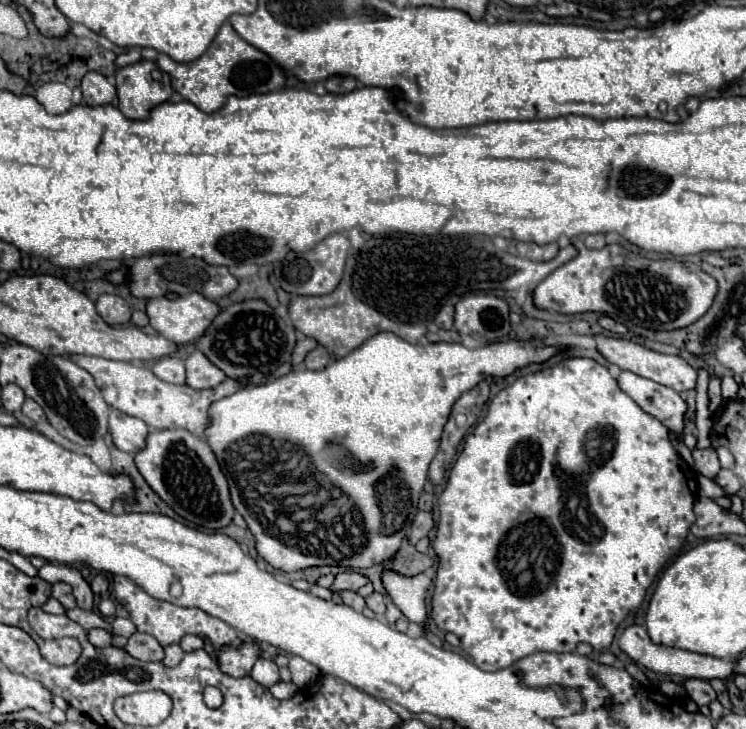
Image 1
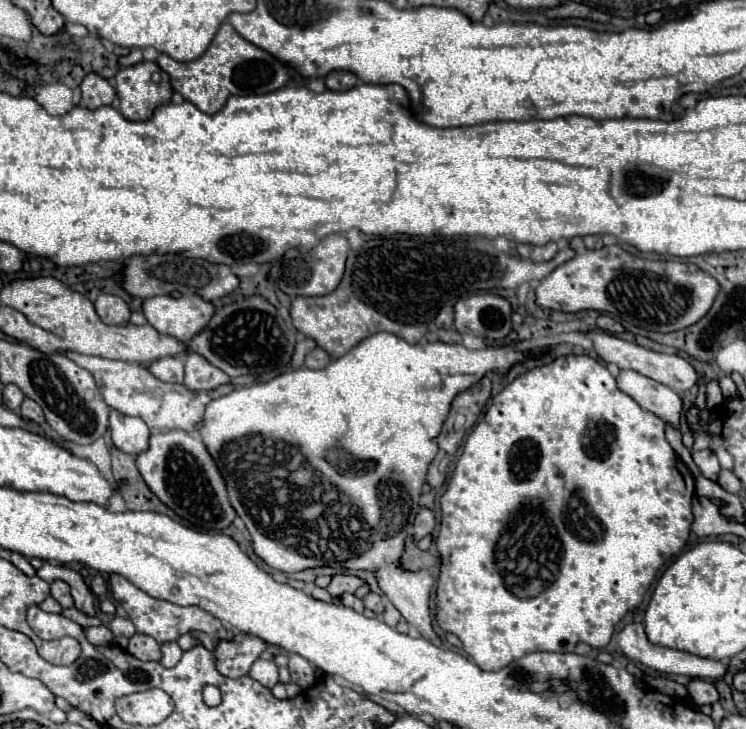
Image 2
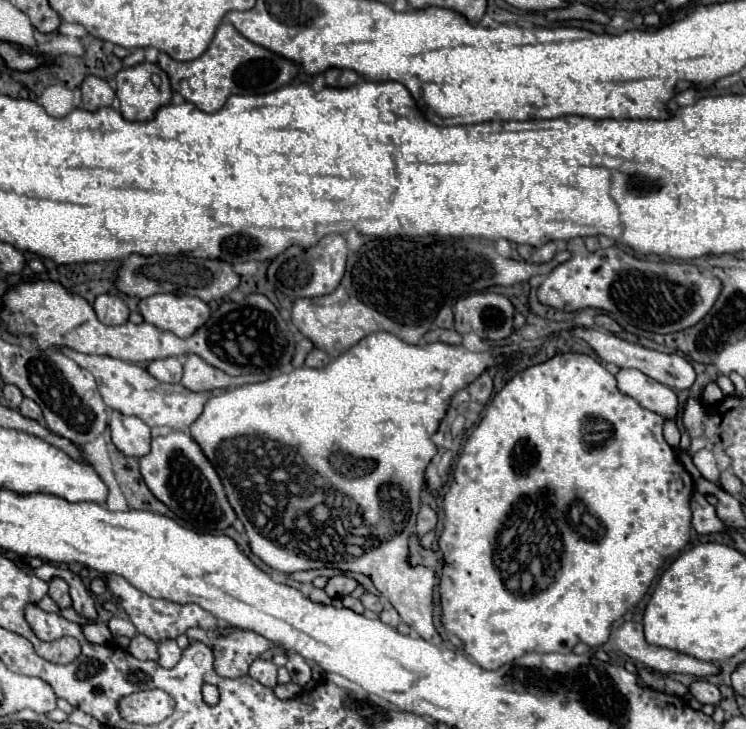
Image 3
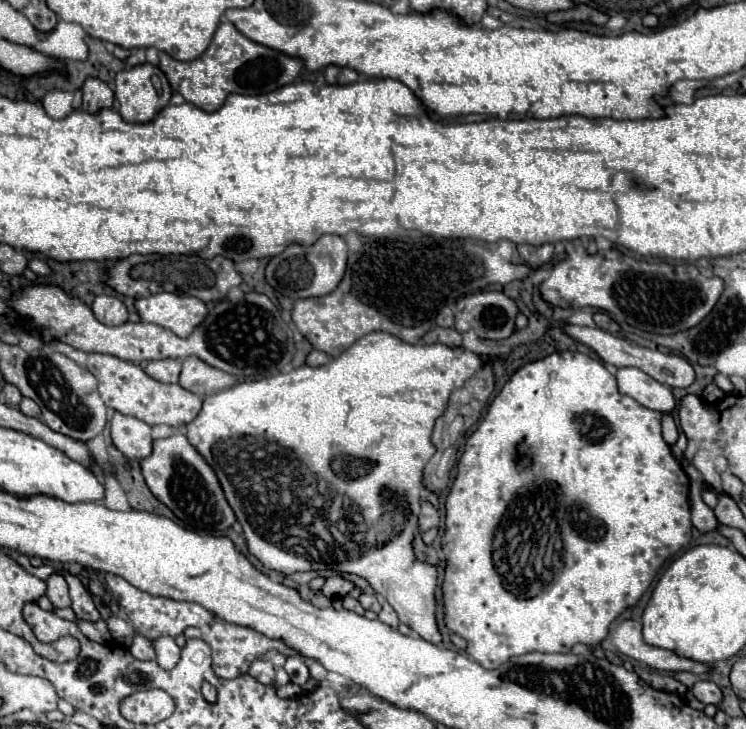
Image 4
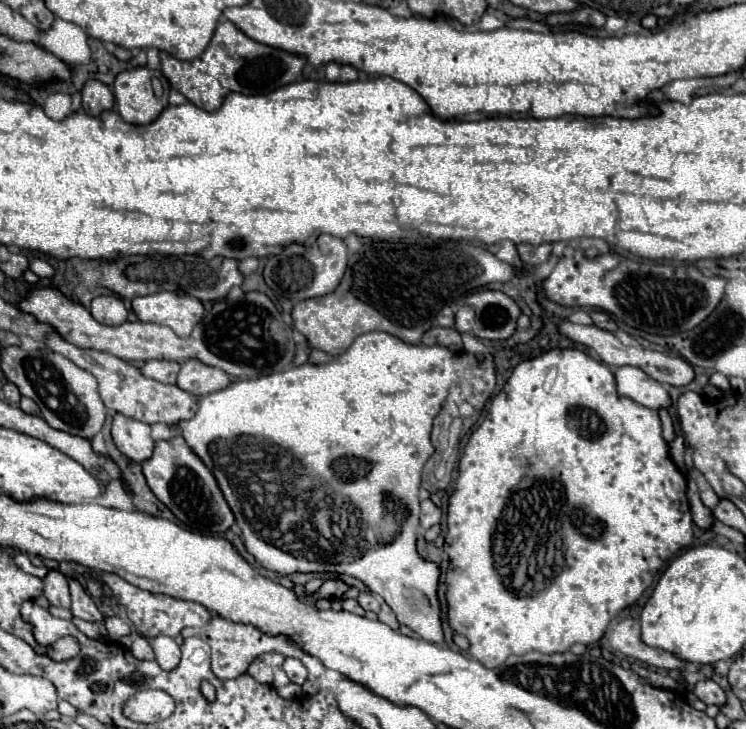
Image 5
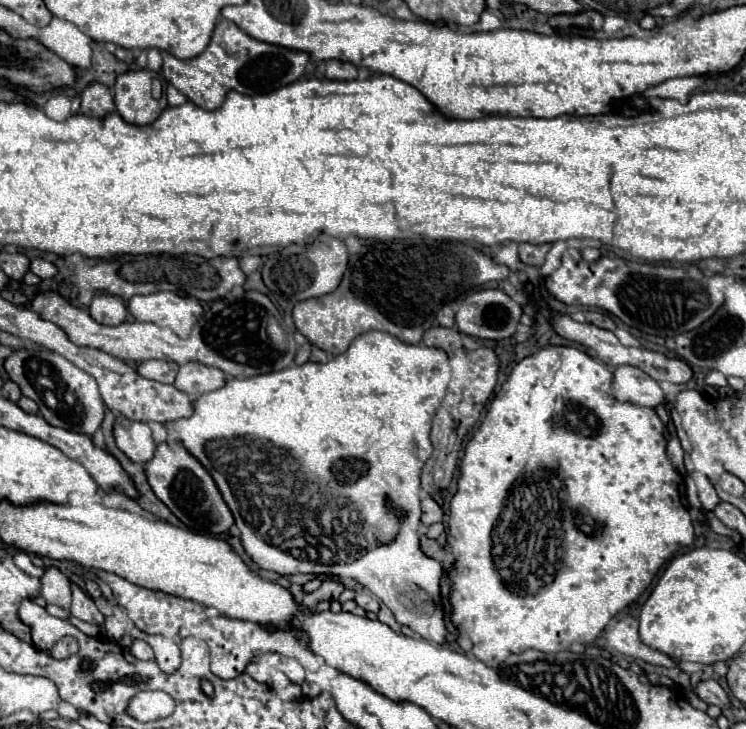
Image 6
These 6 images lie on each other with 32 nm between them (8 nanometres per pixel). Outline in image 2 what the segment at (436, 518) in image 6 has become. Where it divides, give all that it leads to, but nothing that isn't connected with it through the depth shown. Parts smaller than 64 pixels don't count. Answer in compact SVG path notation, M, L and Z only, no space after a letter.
M422 508L416 516L416 524L414 524L414 540L420 540L422 536L430 534L436 526L436 516L432 510L428 508Z

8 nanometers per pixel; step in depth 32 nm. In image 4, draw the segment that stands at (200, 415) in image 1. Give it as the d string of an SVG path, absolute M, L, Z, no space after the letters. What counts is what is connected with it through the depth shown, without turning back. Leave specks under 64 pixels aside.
M50 340L48 342L56 352L68 356L70 360L74 360L80 368L86 368L88 372L92 372L98 380L98 392L104 400L104 404L110 410L116 410L120 414L126 416L134 416L150 426L154 424L168 424L174 428L184 428L184 424L188 424L190 420L196 418L196 414L202 408L202 396L192 394L184 388L180 388L178 384L162 384L150 376L144 374L144 370L132 362L120 360L116 356L110 354L98 354L98 352L82 352L72 348L70 344L64 344L60 340Z

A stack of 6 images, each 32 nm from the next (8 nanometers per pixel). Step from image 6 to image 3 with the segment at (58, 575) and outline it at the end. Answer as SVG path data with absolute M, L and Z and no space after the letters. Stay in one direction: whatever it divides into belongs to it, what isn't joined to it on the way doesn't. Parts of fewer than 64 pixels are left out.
M52 578L48 582L48 596L58 604L58 608L68 608L72 604L70 600L70 594L68 594L68 584L60 578Z

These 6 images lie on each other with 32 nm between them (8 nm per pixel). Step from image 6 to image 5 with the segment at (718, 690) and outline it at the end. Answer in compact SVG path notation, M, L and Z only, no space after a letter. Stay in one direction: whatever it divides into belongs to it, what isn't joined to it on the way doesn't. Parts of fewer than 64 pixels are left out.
M714 680L698 682L696 688L694 688L694 694L706 704L716 704L716 706L724 706L726 704L726 694Z

